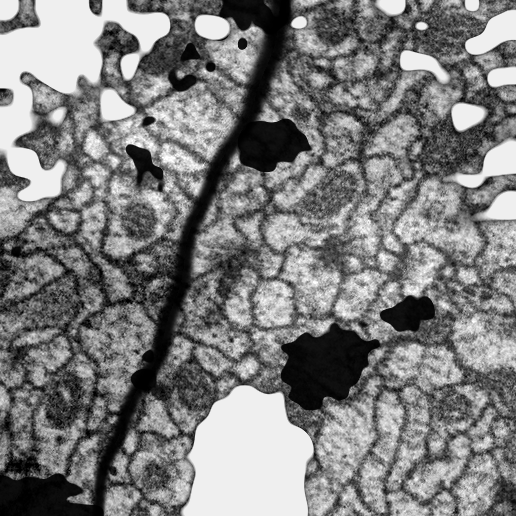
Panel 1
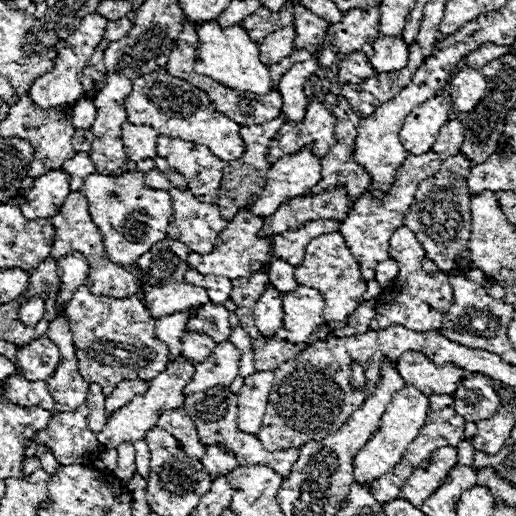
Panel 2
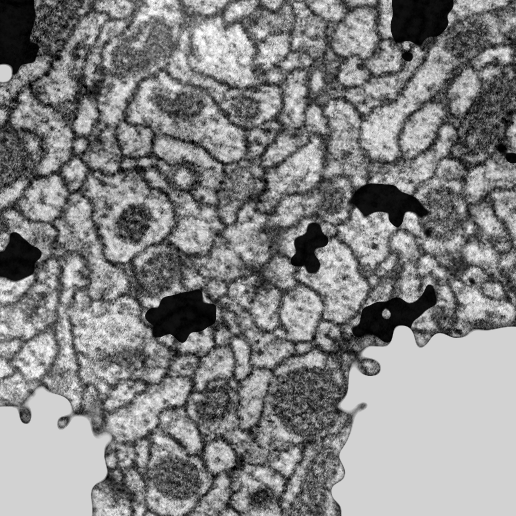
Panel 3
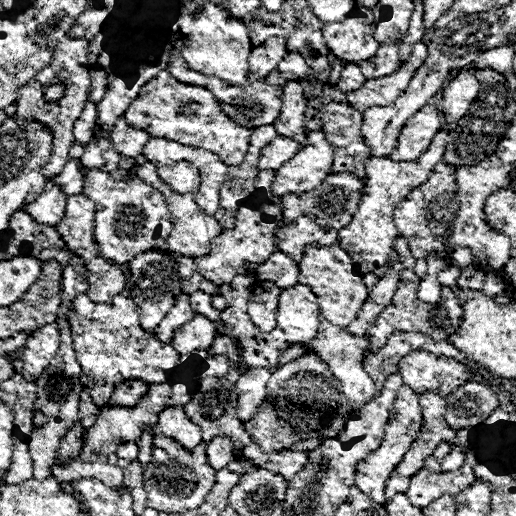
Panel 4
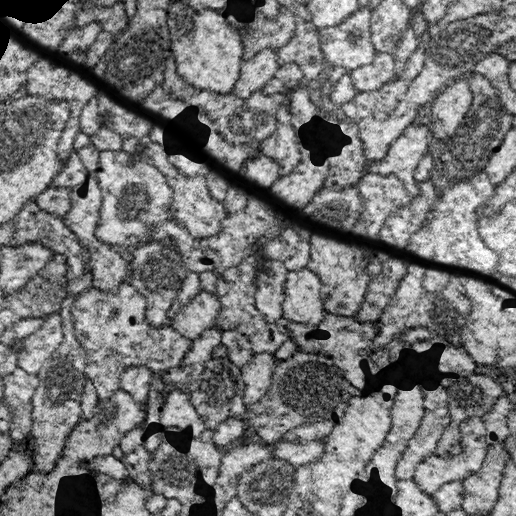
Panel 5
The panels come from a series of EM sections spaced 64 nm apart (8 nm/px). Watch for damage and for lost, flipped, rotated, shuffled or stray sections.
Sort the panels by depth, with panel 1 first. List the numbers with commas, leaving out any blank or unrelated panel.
1, 5, 4, 3, 2

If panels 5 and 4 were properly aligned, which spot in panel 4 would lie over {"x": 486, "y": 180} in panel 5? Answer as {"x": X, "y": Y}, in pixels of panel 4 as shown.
{"x": 494, "y": 165}

